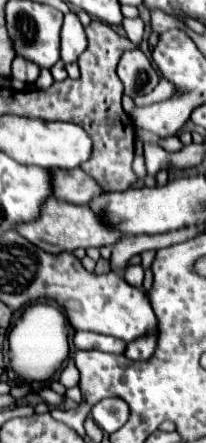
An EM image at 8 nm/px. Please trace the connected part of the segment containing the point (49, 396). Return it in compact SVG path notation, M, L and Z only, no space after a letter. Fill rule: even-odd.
M50 387L42 389L42 391L40 391L40 397L42 397L42 399L44 399L48 405L54 405L54 407L66 401L66 395L58 395L58 393L56 393L56 391L52 391Z

